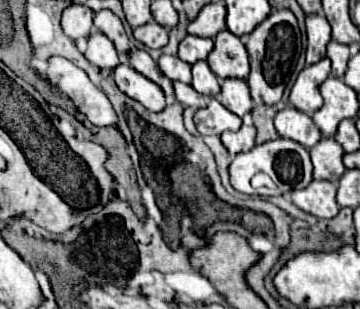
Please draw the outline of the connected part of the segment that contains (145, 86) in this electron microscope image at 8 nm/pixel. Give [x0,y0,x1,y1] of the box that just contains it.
[113,63,165,111]

